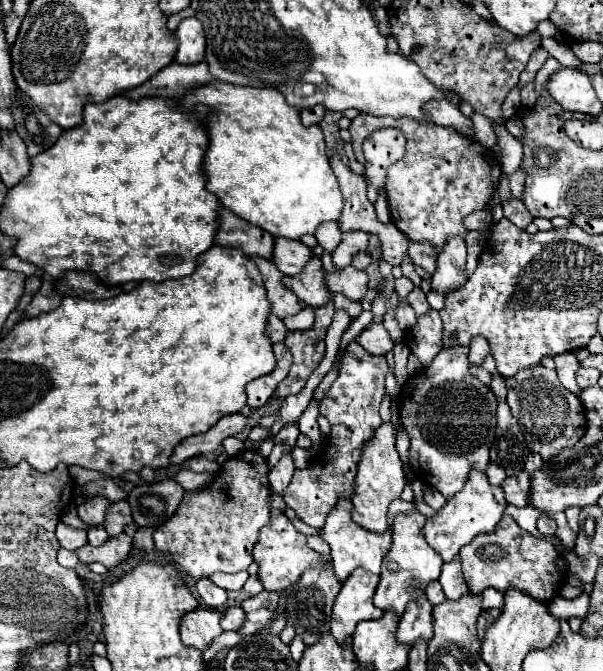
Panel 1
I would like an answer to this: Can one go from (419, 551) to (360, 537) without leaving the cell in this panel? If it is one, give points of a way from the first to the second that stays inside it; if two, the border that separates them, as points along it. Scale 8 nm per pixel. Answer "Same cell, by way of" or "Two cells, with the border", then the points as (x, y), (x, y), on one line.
Two cells, with the border (379, 575), (382, 560), (392, 545), (394, 518), (400, 512), (412, 512), (412, 510), (417, 509)

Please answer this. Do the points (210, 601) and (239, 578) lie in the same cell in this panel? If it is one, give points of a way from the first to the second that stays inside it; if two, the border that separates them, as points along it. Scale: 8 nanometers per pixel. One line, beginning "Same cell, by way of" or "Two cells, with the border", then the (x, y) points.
Two cells, with the border (210, 577), (210, 580), (212, 580), (214, 584), (217, 584), (220, 588), (223, 588), (224, 590), (227, 590), (229, 592)

